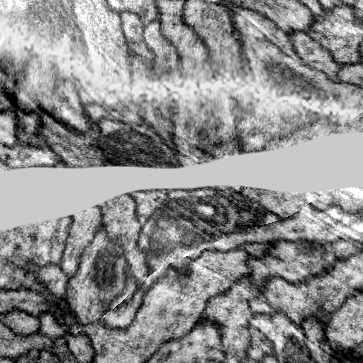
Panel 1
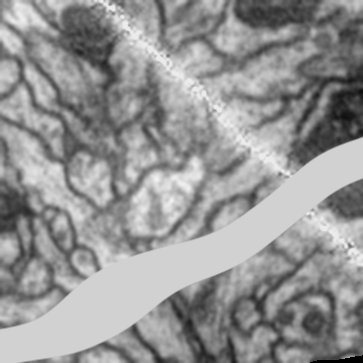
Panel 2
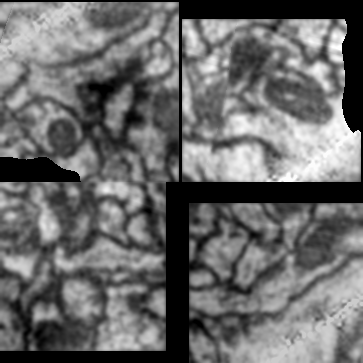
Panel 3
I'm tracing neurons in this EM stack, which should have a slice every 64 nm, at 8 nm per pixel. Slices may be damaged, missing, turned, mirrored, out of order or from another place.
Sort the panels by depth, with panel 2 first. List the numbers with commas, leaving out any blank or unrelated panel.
2, 3, 1

